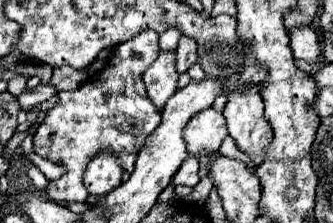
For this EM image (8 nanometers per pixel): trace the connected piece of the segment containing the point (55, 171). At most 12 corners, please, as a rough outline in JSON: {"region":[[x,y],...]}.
{"region":[[28,133],[21,148],[48,180],[60,178],[64,167],[37,155],[31,147]]}

